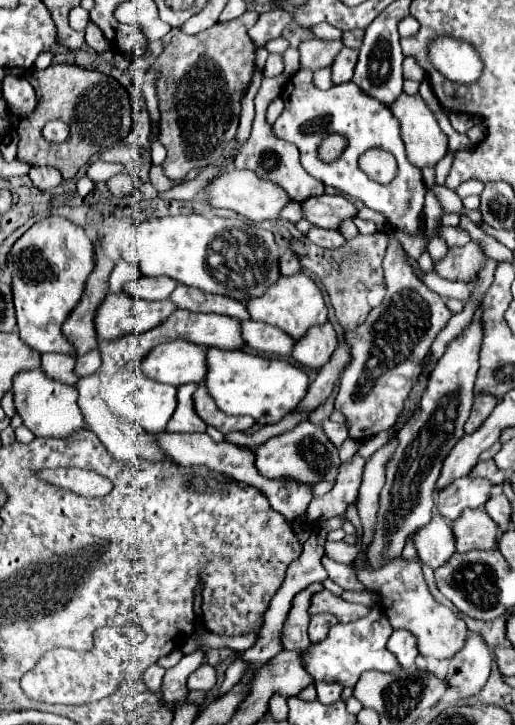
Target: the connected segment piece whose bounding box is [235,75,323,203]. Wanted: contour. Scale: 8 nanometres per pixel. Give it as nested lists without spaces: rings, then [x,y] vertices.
[[[277,75],[277,77],[265,77],[263,83],[261,83],[261,89],[255,97],[255,117],[252,123],[251,137],[247,139],[247,143],[241,147],[241,151],[237,153],[235,157],[235,167],[237,169],[249,169],[253,173],[257,173],[261,179],[269,179],[269,181],[275,181],[277,185],[281,185],[293,201],[307,201],[309,197],[319,197],[323,195],[323,183],[319,183],[317,179],[313,179],[303,167],[301,167],[301,161],[299,161],[299,151],[295,145],[287,143],[287,141],[281,141],[273,135],[273,129],[271,125],[265,121],[265,111],[267,111],[267,105],[281,95],[283,87],[287,83],[287,77],[285,75]]]

